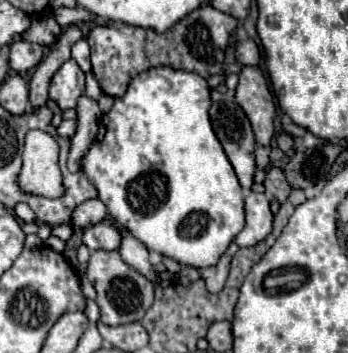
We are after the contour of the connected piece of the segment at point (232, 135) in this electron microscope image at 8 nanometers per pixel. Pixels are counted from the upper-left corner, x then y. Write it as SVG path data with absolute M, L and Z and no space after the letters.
M212 102L210 120L214 134L218 136L230 164L236 170L236 176L242 188L252 186L254 178L254 132L244 114L244 110L236 102Z

